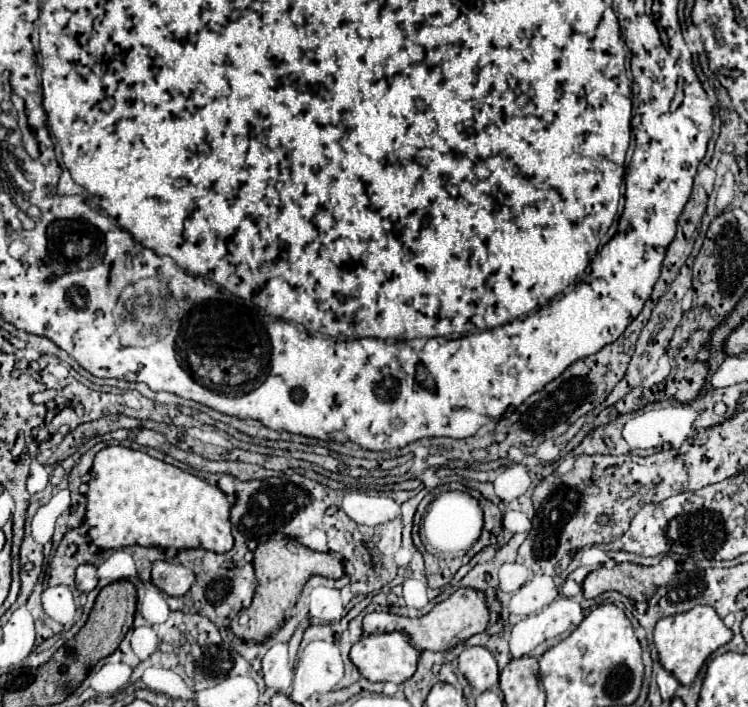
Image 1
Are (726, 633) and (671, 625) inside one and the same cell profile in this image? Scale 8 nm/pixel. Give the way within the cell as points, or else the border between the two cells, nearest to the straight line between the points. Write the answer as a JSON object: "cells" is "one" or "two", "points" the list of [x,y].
{"cells":"one","points":[[666,630]]}

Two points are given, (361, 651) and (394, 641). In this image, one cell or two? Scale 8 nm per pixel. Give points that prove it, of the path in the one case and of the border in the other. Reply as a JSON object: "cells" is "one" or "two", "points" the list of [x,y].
{"cells":"one","points":[[362,652]]}

